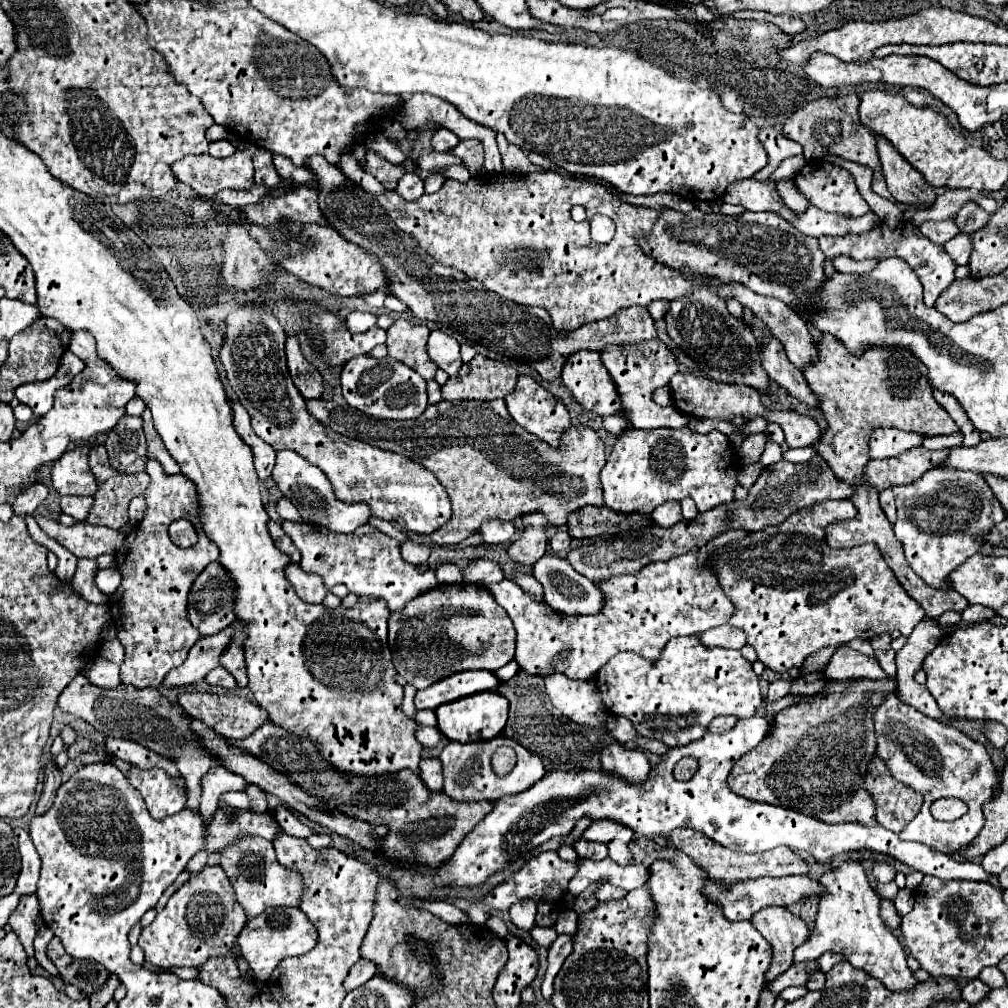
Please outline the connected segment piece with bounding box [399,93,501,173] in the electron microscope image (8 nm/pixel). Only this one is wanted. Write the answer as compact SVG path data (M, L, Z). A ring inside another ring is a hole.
M415 93L411 97L405 97L405 107L399 115L399 123L405 127L405 129L421 129L425 127L425 123L435 123L435 125L443 125L447 129L451 129L455 135L459 137L475 137L483 143L485 147L485 169L491 171L491 173L497 173L501 171L501 155L499 155L499 149L497 149L497 141L495 141L495 131L483 127L483 125L477 125L477 123L471 123L471 119L467 119L465 115L461 115L451 103L447 101L441 101L437 97L431 97L431 95L423 95L423 93Z

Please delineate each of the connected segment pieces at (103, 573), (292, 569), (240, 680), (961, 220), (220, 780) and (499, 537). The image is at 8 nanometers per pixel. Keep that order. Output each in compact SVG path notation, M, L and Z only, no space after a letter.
M99 569L95 575L95 585L107 595L111 595L119 587L119 583L121 583L121 575L117 569Z
M289 563L285 567L285 577L293 585L295 593L305 601L305 603L321 603L327 591L323 591L323 581L317 575L307 575L301 571L299 565Z
M245 633L235 635L221 657L221 665L235 677L239 687L247 687L247 673L245 673L245 653L243 653Z
M965 203L961 211L955 215L955 225L959 227L961 233L969 235L969 233L979 230L979 227L983 227L987 223L987 219L989 219L989 215L983 209L979 209L973 203Z
M211 767L203 779L201 779L201 803L199 811L205 817L205 823L211 819L215 812L215 807L219 803L219 795L225 791L243 791L243 787L247 787L247 781L231 771L227 771L225 767Z
M491 521L491 523L483 523L483 527L479 529L479 535L483 537L485 543L491 543L491 545L507 543L515 535L515 525L511 521Z

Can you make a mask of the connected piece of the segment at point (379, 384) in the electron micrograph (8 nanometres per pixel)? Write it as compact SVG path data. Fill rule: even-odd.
M369 355L349 359L341 371L341 389L349 407L375 419L415 419L427 409L425 379L389 355L383 359Z

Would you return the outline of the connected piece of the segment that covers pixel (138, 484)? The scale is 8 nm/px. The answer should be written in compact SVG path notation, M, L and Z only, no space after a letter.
M95 445L89 451L89 467L97 479L97 491L93 495L95 503L87 515L87 523L95 523L95 525L105 525L111 529L121 529L127 521L129 521L129 513L127 513L127 505L133 497L143 495L147 483L149 483L149 475L147 473L139 473L139 475L119 475L107 459L107 451L103 445Z

